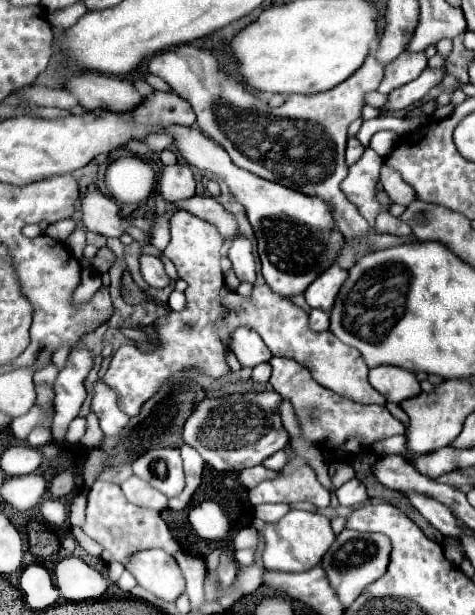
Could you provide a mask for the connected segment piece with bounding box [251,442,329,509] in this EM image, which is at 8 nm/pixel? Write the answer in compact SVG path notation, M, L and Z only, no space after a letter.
M287 442L285 452L289 456L287 466L279 470L277 478L251 489L251 504L292 504L307 500L318 509L329 506L329 492L320 485L315 470L293 450L291 442Z

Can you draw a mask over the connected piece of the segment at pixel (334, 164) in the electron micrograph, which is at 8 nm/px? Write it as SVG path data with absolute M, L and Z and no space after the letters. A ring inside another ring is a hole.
M373 44L373 50L369 52L369 58L363 62L361 70L353 74L353 78L347 78L341 82L341 86L327 90L325 94L313 94L311 98L301 98L299 94L293 94L285 100L279 108L269 108L267 102L251 94L239 80L233 76L227 76L219 70L217 58L209 50L201 50L195 46L179 46L167 52L161 52L149 60L149 72L163 78L181 98L185 98L193 112L197 114L197 124L205 136L211 136L213 142L217 142L225 152L231 156L233 164L237 164L243 170L249 170L269 182L277 182L281 186L293 188L297 192L303 192L307 196L317 196L327 202L331 208L335 226L345 234L345 238L361 236L369 232L369 224L365 218L357 212L357 208L345 198L345 192L341 190L341 182L347 176L347 164L345 164L345 142L347 142L347 128L349 124L361 116L361 108L365 106L365 94L377 90L379 82L383 80L381 62L377 62L377 46Z

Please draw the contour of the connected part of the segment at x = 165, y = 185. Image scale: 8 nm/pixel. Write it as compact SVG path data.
M173 164L165 166L161 180L159 180L159 192L165 202L179 202L187 200L195 194L195 178L187 164Z

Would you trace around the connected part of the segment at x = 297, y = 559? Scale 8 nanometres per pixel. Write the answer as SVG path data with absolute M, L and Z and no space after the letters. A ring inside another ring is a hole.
M291 510L275 524L261 524L261 530L265 536L263 566L267 570L279 572L303 572L317 566L335 540L335 532L331 528L329 518L319 512Z

